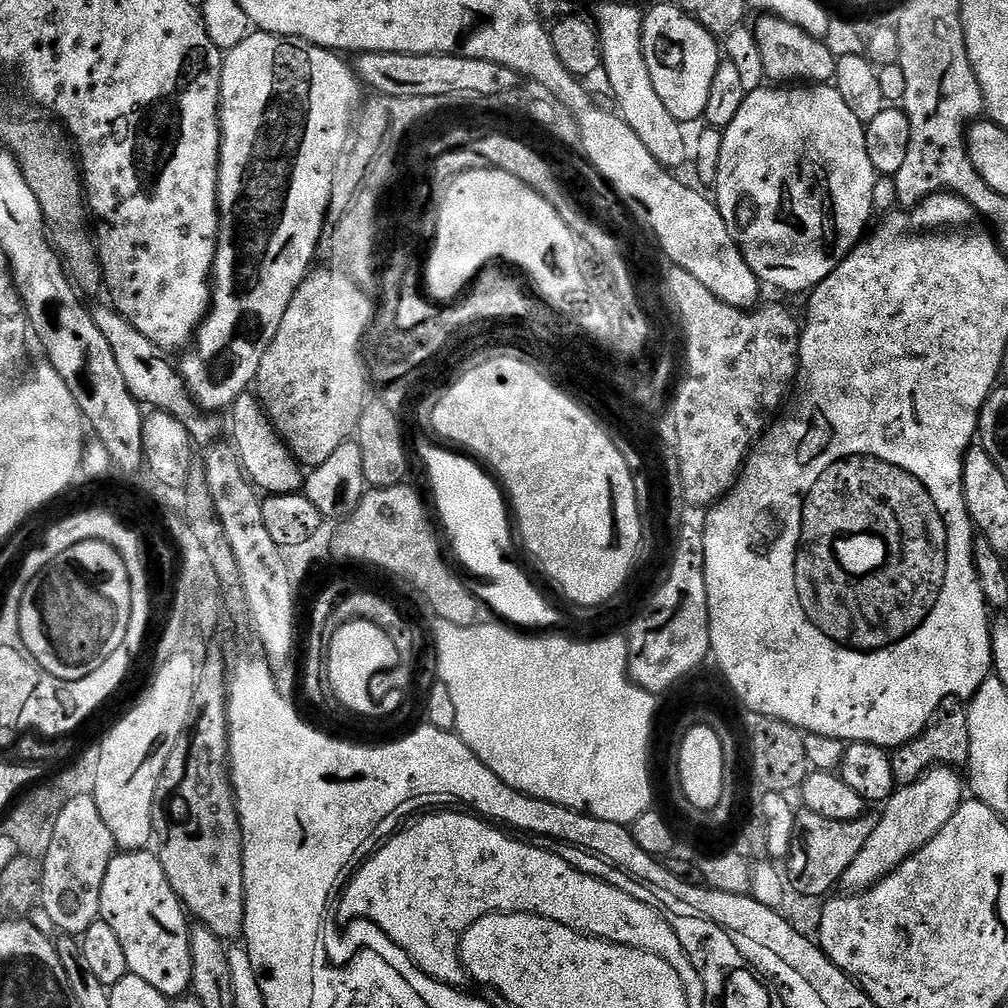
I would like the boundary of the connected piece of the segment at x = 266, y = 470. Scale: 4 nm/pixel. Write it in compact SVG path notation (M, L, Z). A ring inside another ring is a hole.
M251 391L243 392L233 402L230 415L232 415L231 443L240 448L244 447L248 452L256 452L255 483L260 486L264 484L265 493L268 494L300 492L306 479L305 469L294 459L284 439L272 427L268 413L260 404L260 397Z

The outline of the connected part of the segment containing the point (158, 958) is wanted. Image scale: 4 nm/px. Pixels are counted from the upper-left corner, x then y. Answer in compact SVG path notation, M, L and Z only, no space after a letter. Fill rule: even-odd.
M120 850L113 855L102 882L100 919L117 935L131 975L150 982L158 994L169 998L181 997L191 989L190 916L174 894L155 851Z

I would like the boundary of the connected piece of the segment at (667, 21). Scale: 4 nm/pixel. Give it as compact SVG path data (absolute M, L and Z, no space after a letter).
M671 2L656 4L644 12L642 54L650 70L650 82L654 82L654 94L662 98L666 110L670 110L670 114L674 114L674 118L679 120L681 125L688 126L691 120L699 121L706 110L706 102L710 99L710 82L714 82L714 74L718 71L722 59L722 48L717 37L711 36L693 16L687 16Z

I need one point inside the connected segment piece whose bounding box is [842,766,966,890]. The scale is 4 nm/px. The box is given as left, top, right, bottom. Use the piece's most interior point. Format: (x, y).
(915, 812)

